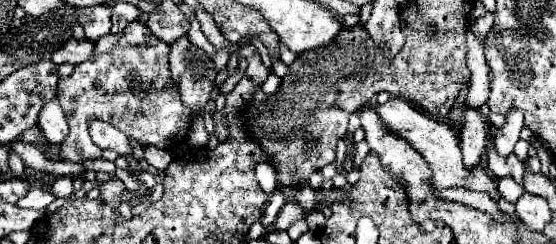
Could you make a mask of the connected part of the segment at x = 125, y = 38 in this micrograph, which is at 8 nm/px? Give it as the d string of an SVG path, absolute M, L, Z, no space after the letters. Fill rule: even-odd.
M131 22L123 32L107 34L99 42L95 42L95 52L91 54L91 60L77 64L75 72L67 78L61 78L57 84L57 100L59 100L59 104L63 104L63 110L65 110L65 116L69 122L69 136L61 144L59 156L63 156L63 160L71 160L71 162L101 158L101 148L95 148L95 144L89 136L89 124L93 120L103 120L103 122L113 124L115 128L125 132L129 138L137 140L141 146L157 146L161 150L171 150L173 146L181 144L187 138L187 132L191 126L191 114L189 114L189 108L179 100L177 90L173 88L167 54L169 54L169 46L163 44L163 40L155 40L155 36L151 36L149 28L141 22ZM131 74L137 74L139 78L143 78L143 94L145 94L143 98L139 98L137 92L133 88L129 88Z

